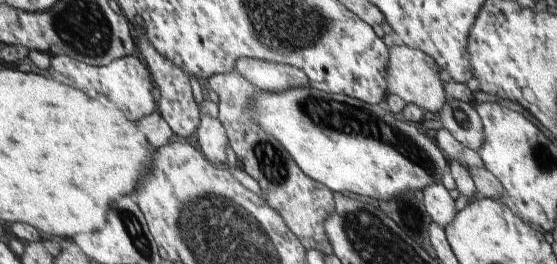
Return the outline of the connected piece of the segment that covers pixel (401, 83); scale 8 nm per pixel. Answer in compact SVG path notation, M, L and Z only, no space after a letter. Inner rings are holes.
M405 44L391 48L391 62L387 72L388 93L398 95L407 103L422 107L430 117L443 110L446 103L444 84L438 76L438 63L420 49L410 48Z

